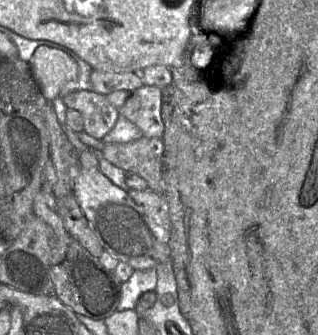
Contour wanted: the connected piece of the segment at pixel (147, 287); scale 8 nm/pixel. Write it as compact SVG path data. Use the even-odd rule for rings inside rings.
M156 268L134 270L131 277L122 283L121 297L117 311L134 309L140 296L146 291L155 290L157 286Z

